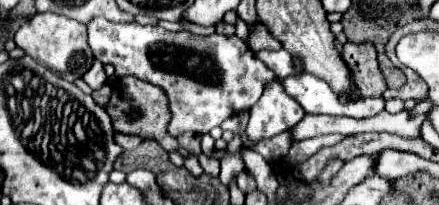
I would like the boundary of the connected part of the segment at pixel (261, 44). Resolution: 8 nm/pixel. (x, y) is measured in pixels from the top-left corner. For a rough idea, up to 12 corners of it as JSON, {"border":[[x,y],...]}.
{"border":[[260,24],[250,32],[254,52],[280,50],[280,42]]}

